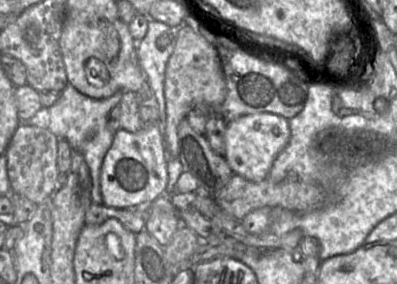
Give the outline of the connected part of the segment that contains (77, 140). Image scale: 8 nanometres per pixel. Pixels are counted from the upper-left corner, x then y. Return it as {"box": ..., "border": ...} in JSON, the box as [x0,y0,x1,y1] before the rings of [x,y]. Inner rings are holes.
{"box":[20,83,123,204],"border":[[[68,83],[54,105],[42,107],[32,118],[20,121],[21,125],[36,126],[49,130],[58,140],[66,140],[72,151],[78,151],[84,156],[93,184],[91,192],[93,204],[103,204],[100,172],[104,157],[112,145],[115,133],[108,129],[107,120],[110,111],[120,103],[122,94],[123,92],[116,92],[105,99],[94,99],[80,93]]]}

